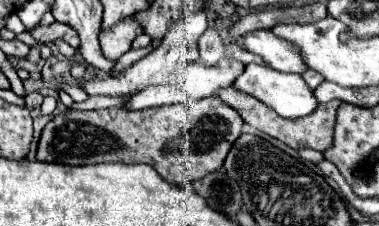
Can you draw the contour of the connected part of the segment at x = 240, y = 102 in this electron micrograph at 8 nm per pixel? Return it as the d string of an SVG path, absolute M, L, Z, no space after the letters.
M232 88L220 90L218 96L224 102L228 102L228 106L238 110L240 116L244 118L244 122L248 122L250 126L254 126L256 130L260 130L260 132L264 132L264 134L268 134L272 138L278 138L280 142L288 144L294 150L312 148L312 150L318 150L318 152L326 152L334 144L334 124L336 124L336 110L340 106L340 100L330 100L328 104L318 104L312 114L308 114L304 118L290 120L290 118L278 116L272 108L268 108L266 104L262 104L254 96L248 96L248 94L242 94L242 92L232 92Z

